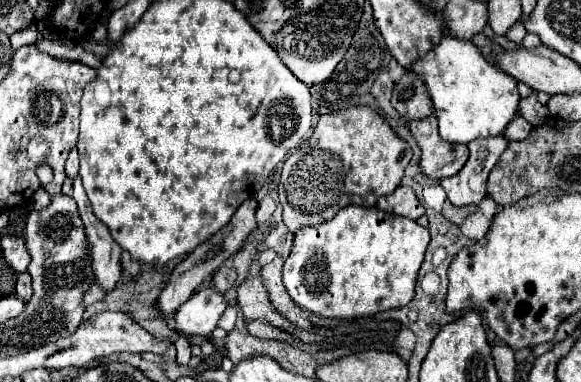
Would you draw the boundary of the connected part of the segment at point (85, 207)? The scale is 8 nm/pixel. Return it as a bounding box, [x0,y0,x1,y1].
[73,176,121,292]

